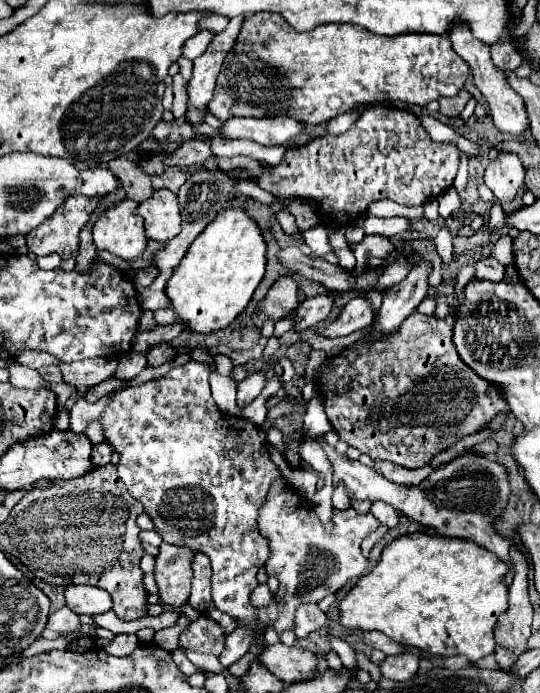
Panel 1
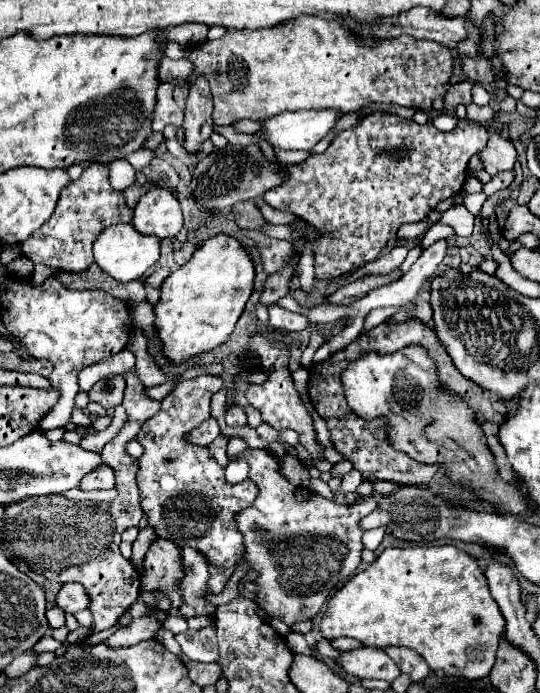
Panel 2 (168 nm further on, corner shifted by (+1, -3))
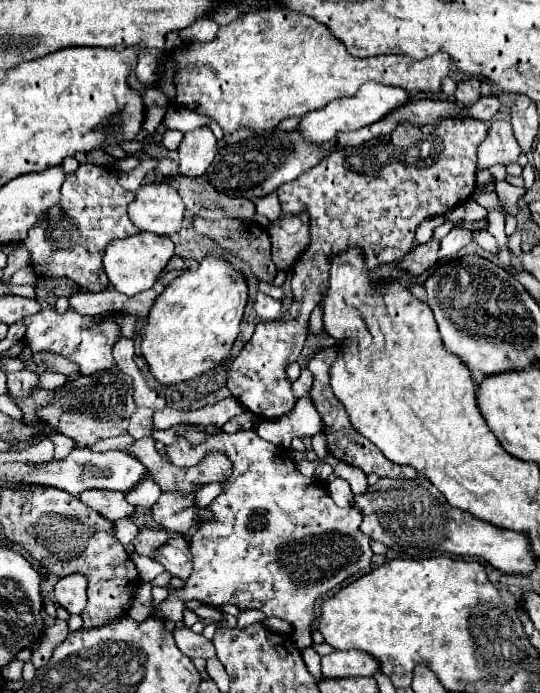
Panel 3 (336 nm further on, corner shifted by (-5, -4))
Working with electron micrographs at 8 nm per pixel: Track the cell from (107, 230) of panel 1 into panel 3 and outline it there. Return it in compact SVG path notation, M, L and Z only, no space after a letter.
M142 231L138 235L108 243L104 253L104 271L116 291L124 295L136 295L140 291L150 289L156 283L158 275L164 271L172 255L174 255L174 243L168 237Z

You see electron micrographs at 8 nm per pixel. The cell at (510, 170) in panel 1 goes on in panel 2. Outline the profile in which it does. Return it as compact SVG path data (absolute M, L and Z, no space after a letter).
M490 134L486 148L478 156L490 176L512 170L516 164L516 148L512 140L502 134Z

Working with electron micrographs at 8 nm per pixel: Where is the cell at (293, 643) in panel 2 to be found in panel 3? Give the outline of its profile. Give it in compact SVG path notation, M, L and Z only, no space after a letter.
M334 651L322 657L322 675L326 677L372 677L378 671L378 661L364 651Z

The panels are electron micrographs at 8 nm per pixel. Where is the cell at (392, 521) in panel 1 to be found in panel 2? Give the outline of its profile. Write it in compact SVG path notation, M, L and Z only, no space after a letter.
M374 528L374 530L364 532L364 536L362 536L364 548L368 548L368 550L376 550L376 548L378 548L378 544L382 542L384 534L386 534L386 528Z

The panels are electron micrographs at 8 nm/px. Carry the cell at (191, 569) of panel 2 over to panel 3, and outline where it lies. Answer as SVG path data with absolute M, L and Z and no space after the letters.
M174 535L168 539L166 545L162 545L162 549L156 553L156 561L160 561L164 565L164 569L172 575L178 577L180 581L188 581L192 575L192 553L190 553L190 543L180 537Z

